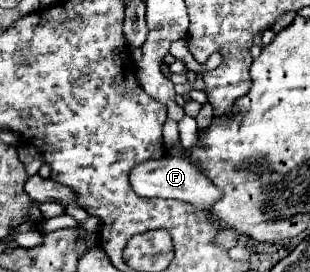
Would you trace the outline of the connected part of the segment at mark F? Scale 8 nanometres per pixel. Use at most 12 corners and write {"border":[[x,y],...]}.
{"border":[[185,154],[135,166],[139,196],[209,210],[223,192]]}

